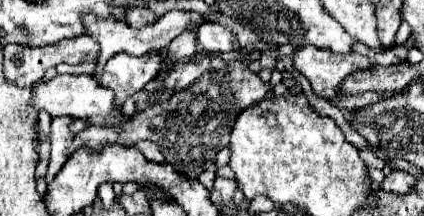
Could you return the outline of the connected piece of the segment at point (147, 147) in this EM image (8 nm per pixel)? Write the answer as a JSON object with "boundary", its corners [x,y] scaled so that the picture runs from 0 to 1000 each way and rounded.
{"boundary":[[[325,653],[321,681],[335,699],[335,718],[340,718],[344,736],[358,736],[358,745],[368,745],[368,755],[392,755],[392,745],[387,745],[387,718],[377,708],[377,690],[373,690],[368,662],[358,662],[358,653]]]}

